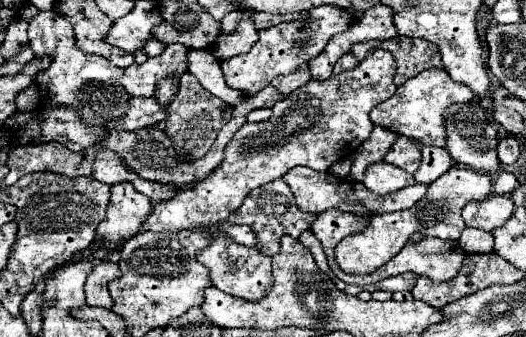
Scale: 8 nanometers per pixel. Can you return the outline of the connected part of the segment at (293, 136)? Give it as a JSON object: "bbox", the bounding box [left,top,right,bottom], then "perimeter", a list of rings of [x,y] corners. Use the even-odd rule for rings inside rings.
{"bbox":[142,47,396,233],"perimeter":[[[376,47],[352,71],[330,75],[330,79],[312,77],[304,87],[290,93],[288,99],[276,103],[272,107],[274,115],[266,123],[258,123],[258,125],[246,123],[244,127],[240,127],[240,131],[232,137],[232,141],[226,147],[224,161],[214,169],[214,173],[210,173],[204,181],[196,183],[194,187],[180,191],[174,199],[168,199],[166,203],[160,203],[158,207],[154,207],[150,217],[144,221],[142,229],[158,233],[158,231],[182,231],[182,229],[200,231],[202,227],[206,227],[208,231],[212,231],[218,223],[226,221],[228,215],[242,205],[242,201],[252,189],[284,177],[292,167],[306,165],[314,171],[328,171],[336,161],[350,157],[350,151],[356,151],[358,143],[368,139],[368,135],[374,129],[370,121],[370,111],[378,103],[390,99],[396,93],[394,75],[396,75],[394,57],[390,55],[390,51]]]}

